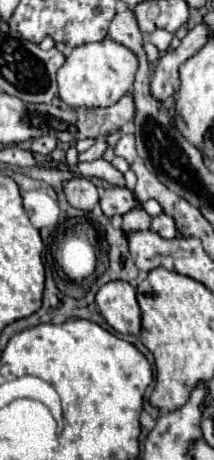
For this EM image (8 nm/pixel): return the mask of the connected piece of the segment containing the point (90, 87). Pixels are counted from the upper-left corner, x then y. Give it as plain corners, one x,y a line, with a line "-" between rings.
116,41
86,43
66,57
66,63
58,71
58,95
70,107
110,107
114,101
130,93
138,59
130,49
122,49

